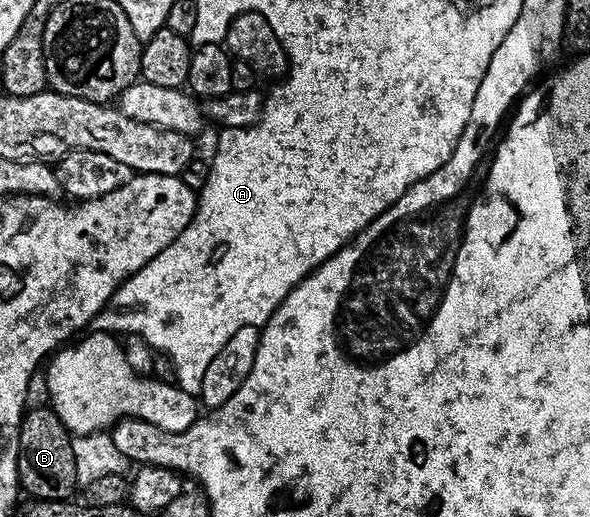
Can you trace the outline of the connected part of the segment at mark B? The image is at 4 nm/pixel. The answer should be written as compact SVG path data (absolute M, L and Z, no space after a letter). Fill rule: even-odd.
M54 408L27 409L19 424L19 484L28 494L44 501L76 496L78 477L73 459L72 434L63 426Z

